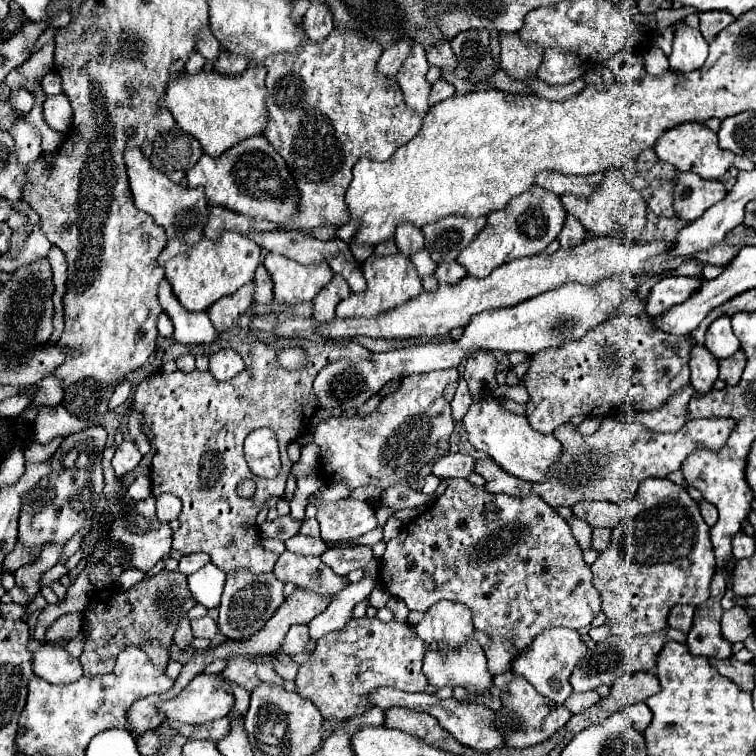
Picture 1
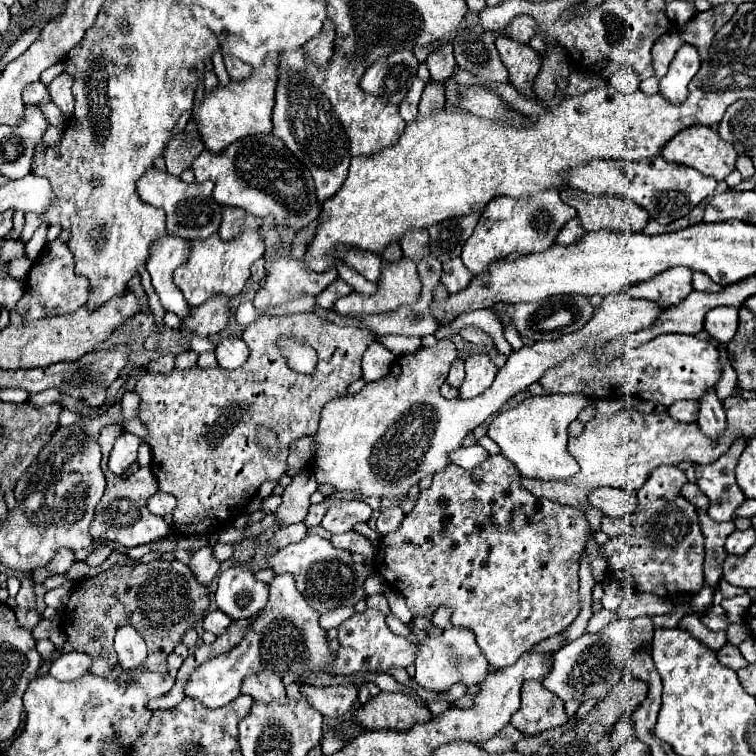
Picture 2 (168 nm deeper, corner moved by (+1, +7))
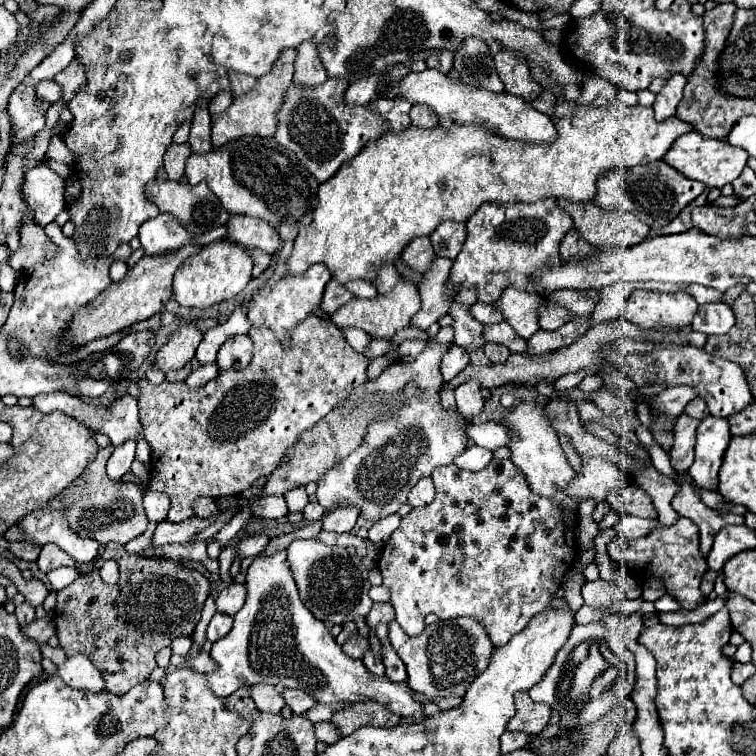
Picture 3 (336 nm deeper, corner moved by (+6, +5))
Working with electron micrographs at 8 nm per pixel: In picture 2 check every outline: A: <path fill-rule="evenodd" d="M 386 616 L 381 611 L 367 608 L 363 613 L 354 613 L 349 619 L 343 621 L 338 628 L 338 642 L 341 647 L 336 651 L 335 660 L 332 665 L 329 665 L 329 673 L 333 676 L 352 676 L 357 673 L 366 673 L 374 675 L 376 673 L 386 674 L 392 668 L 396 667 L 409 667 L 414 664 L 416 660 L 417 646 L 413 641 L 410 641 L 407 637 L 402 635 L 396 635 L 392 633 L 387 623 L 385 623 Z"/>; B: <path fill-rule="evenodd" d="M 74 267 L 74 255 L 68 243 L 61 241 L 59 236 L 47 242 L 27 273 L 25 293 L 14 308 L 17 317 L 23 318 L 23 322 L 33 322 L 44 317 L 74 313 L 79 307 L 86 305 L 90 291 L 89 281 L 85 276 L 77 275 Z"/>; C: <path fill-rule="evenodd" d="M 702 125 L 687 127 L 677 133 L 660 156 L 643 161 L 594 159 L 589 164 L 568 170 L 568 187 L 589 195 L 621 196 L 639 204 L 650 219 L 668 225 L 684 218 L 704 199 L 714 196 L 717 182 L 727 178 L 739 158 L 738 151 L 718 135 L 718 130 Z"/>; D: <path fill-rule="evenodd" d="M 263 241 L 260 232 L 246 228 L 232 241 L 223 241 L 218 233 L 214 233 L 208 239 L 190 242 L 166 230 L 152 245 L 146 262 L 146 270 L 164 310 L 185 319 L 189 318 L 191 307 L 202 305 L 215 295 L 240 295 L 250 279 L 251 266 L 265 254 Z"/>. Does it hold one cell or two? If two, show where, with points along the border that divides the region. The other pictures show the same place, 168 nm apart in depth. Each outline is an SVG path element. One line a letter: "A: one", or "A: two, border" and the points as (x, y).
A: one
B: one
C: two, border (660, 156), (669, 162), (677, 162), (695, 168), (717, 181)
D: two, border (190, 242), (188, 257), (173, 272), (173, 282), (190, 307)

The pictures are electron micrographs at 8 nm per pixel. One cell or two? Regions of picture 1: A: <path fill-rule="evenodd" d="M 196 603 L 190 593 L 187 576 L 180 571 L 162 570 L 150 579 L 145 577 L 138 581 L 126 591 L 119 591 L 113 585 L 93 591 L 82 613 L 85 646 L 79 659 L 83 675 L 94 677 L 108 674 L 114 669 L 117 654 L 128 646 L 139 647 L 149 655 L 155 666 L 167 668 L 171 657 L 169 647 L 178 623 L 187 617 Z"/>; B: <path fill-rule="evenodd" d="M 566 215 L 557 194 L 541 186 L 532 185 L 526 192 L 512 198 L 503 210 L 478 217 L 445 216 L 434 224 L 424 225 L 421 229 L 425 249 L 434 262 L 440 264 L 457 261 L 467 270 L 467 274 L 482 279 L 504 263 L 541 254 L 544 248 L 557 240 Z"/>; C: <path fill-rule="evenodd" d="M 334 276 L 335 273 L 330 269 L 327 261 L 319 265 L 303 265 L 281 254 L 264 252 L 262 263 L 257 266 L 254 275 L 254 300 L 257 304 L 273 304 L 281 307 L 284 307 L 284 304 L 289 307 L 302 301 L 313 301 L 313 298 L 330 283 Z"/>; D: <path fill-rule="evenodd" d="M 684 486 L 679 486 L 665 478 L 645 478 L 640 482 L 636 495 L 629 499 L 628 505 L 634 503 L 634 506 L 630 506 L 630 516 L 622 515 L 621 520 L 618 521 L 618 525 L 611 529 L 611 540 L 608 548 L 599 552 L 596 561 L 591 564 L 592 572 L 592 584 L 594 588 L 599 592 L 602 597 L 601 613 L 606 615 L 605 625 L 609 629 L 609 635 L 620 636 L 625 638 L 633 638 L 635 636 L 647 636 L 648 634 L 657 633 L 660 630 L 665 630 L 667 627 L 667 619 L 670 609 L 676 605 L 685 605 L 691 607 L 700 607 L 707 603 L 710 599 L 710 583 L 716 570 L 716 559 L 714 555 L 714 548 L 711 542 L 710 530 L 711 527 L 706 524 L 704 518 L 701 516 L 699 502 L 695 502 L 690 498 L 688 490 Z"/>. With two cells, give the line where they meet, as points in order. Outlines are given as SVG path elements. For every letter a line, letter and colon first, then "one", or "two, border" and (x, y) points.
A: one
B: two, border (487, 215), (481, 230), (457, 254), (456, 260)
C: two, border (262, 262), (273, 282), (273, 303)
D: one

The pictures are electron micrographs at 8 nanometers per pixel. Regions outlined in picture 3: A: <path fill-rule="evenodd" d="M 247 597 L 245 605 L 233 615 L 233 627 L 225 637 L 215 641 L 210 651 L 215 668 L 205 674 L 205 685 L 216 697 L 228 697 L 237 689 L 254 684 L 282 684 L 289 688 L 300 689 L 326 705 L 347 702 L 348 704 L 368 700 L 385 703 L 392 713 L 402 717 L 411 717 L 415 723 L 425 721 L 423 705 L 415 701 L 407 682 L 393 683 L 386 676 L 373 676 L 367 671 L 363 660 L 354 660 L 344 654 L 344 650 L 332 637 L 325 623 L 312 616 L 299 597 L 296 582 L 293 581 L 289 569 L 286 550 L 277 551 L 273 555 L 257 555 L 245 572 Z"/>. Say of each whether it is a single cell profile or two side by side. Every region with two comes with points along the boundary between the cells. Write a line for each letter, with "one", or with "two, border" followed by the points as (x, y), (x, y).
A: one

